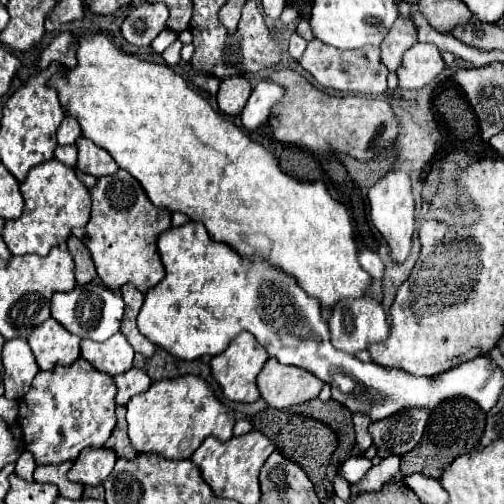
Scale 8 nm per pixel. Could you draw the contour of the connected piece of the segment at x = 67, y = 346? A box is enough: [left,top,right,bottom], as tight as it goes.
[29,319,79,371]

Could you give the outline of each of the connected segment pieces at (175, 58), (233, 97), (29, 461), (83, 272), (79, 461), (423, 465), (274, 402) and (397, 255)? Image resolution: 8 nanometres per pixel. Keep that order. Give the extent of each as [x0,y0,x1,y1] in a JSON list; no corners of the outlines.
[[163,39,183,65],[217,75,251,115],[15,451,35,479],[67,235,97,283],[67,447,117,485],[401,397,485,479],[257,359,325,409],[367,161,415,263]]

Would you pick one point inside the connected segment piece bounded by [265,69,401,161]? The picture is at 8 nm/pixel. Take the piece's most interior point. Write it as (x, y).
(357, 125)

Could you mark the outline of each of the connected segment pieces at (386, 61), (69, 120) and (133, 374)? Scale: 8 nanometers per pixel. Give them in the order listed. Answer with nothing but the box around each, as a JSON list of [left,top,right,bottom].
[[381,19,417,71],[57,117,81,145],[115,367,151,405]]

